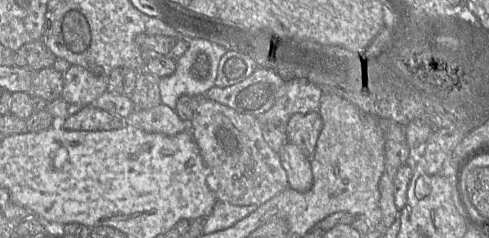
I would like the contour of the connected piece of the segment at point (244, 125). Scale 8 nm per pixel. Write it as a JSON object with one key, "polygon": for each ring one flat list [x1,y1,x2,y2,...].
{"polygon":[[205,94,191,97,191,99,193,117,190,130,207,167,206,183,218,201,237,206,260,206,289,187,287,172,281,164,279,153,273,151,264,140,261,124,256,116,239,113,207,98]]}

